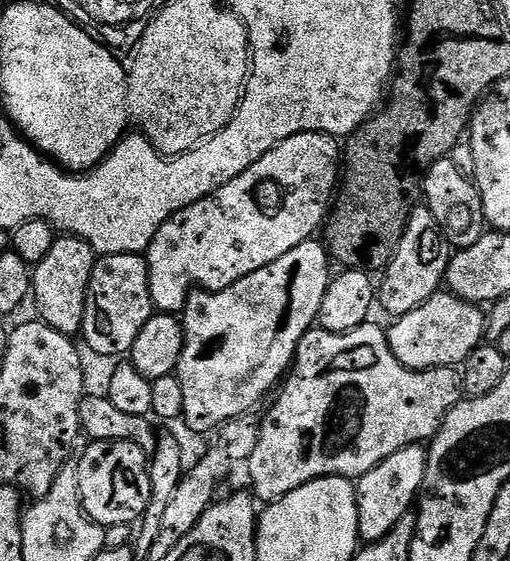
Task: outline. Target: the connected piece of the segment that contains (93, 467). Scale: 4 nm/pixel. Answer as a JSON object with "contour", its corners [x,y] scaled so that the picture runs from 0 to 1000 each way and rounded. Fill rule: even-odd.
{"contour":[[[178,786],[153,822],[155,881],[180,929],[204,939],[257,939],[286,916],[296,898],[296,838],[290,809],[276,797],[257,786]]]}

